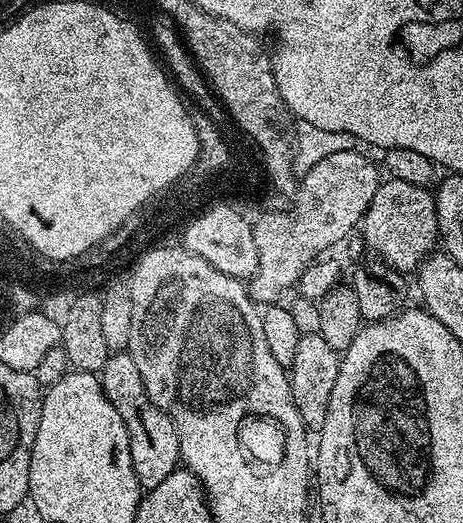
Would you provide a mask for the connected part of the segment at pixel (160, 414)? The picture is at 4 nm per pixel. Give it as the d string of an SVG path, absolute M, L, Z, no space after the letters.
M126 350L111 353L99 372L100 385L110 398L110 406L118 410L122 422L126 422L126 434L130 438L130 458L134 462L134 474L138 478L141 489L147 490L158 486L181 463L178 446L178 430L174 422L146 394L146 386L142 382L142 374L138 374L138 365Z

